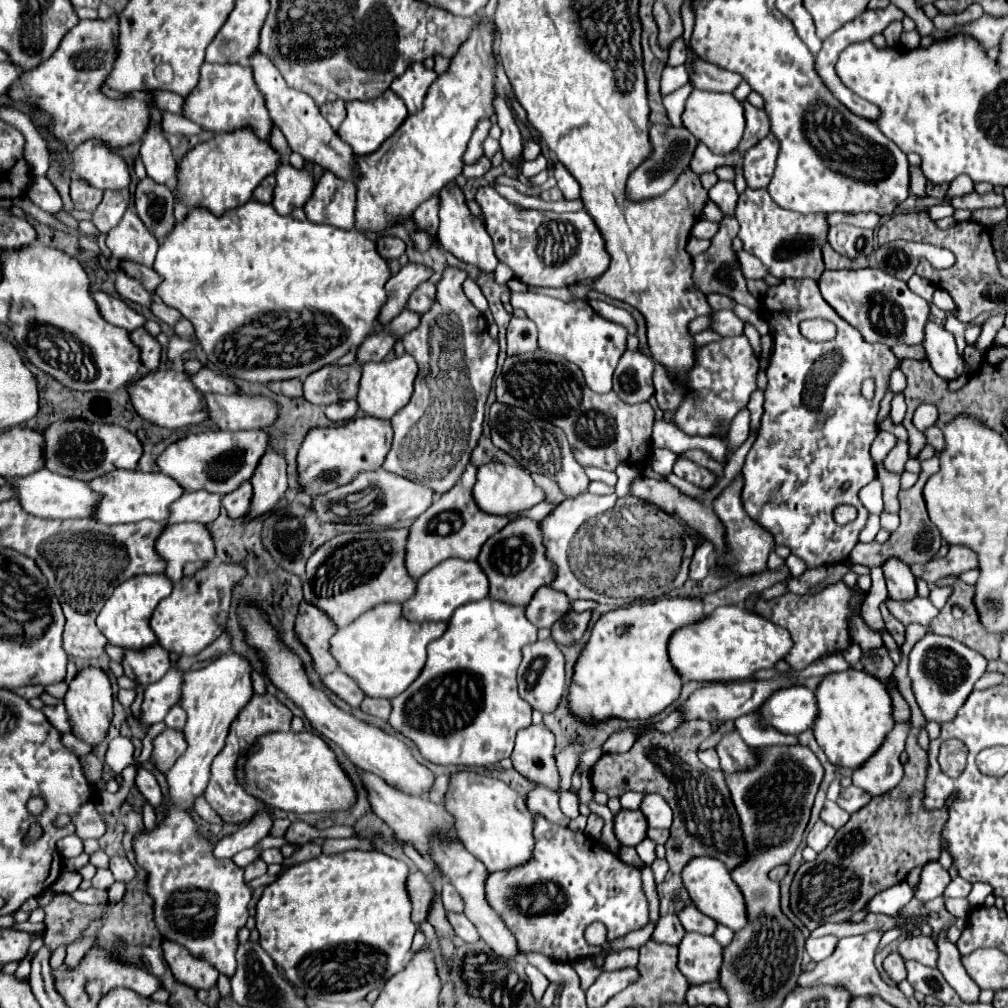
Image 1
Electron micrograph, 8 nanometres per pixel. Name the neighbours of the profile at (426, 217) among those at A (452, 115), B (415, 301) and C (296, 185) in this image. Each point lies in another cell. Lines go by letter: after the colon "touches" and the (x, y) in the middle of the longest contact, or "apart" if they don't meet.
A: touches (424, 201)
B: apart
C: apart

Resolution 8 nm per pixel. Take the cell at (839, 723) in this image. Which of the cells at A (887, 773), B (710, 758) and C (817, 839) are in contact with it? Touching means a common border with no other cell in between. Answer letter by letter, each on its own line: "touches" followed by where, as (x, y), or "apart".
A: touches (876, 749)
B: apart
C: apart

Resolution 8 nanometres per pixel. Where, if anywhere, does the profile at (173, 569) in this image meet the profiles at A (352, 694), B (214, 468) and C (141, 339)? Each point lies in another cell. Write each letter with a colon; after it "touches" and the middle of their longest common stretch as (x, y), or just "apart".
A: apart
B: apart
C: apart

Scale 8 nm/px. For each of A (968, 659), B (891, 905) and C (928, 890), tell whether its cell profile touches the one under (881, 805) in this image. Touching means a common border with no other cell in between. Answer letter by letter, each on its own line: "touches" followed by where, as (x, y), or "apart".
A: touches (913, 691)
B: touches (882, 891)
C: touches (929, 862)

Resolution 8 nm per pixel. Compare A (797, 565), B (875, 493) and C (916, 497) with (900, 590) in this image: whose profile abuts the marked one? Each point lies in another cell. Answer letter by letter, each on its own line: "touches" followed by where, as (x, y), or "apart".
A: apart
B: apart
C: touches (897, 558)

